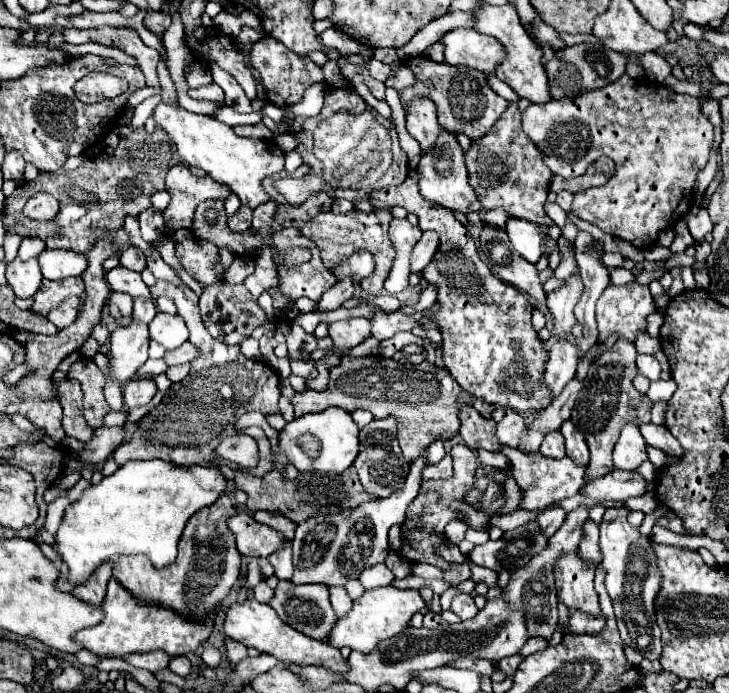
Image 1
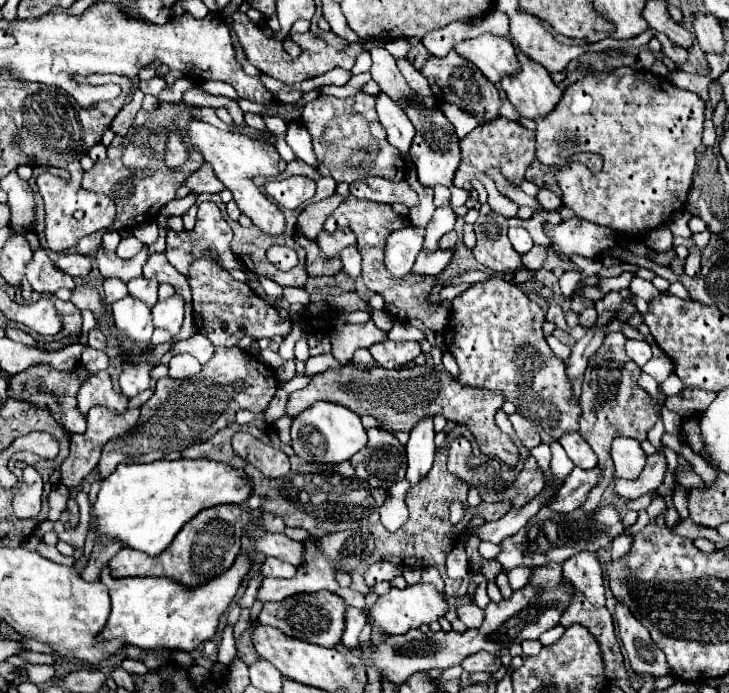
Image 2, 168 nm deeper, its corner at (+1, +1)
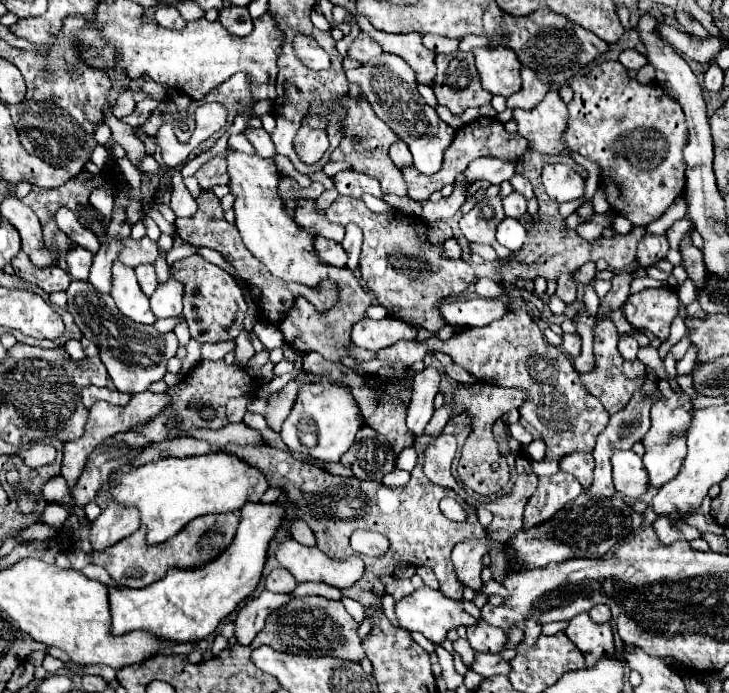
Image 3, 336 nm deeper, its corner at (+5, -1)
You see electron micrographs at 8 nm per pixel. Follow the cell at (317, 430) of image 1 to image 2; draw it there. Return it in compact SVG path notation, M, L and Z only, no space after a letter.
M319 401L313 405L313 409L305 409L305 413L299 413L291 425L291 447L301 459L309 463L343 463L365 445L367 435L359 415L327 401Z

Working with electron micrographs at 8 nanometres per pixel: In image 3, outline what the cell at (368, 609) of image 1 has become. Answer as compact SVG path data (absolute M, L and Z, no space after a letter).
M429 587L417 589L413 595L397 601L395 613L397 613L399 623L401 623L403 629L419 631L419 633L423 633L435 645L441 645L447 639L447 631L449 629L457 629L461 625L469 627L469 625L477 625L479 623L479 619L475 619L469 613L465 613L465 609L461 607L459 601L449 599L441 591L435 591L435 589L429 589Z

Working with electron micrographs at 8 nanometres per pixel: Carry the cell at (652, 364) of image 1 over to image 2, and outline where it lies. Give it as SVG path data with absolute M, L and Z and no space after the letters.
M627 341L627 355L639 365L639 367L643 367L651 357L653 357L653 353L651 353L651 347L645 343L645 341Z

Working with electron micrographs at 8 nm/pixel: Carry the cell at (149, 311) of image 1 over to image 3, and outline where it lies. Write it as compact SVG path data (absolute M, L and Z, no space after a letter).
M137 265L135 267L135 274L141 291L145 295L153 295L155 287L157 287L157 275L155 275L155 267L153 265Z

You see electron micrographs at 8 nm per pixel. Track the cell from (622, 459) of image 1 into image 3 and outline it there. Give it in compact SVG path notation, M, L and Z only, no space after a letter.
M631 449L615 451L611 463L613 463L613 481L615 481L617 493L633 501L647 493L649 477L639 455L635 455Z

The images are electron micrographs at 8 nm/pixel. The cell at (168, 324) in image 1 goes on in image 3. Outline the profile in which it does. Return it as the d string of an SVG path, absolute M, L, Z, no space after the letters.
M169 279L165 283L159 283L155 293L149 297L151 311L157 319L175 317L181 315L183 309L183 283L177 279Z

